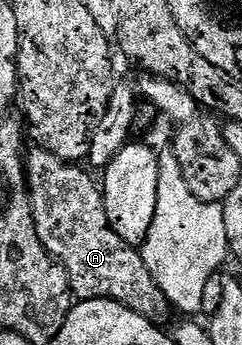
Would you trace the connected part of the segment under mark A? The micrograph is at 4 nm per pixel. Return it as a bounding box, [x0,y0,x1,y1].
[26,146,171,321]

